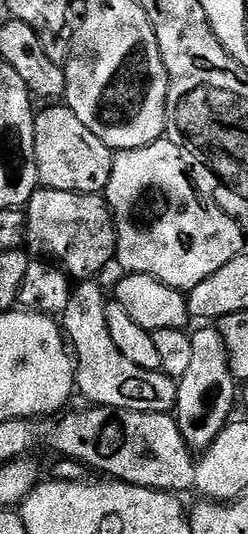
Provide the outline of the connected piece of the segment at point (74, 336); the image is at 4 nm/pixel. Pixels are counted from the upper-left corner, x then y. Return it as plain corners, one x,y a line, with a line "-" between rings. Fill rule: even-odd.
83,280
71,291
69,304
61,315
61,329
73,351
75,364
75,385
78,393
88,398
88,403
95,406
112,406
118,410
129,412
149,412
150,414
171,414
177,404
177,392
179,383
176,379
163,373
162,370
150,370
149,368
137,368
130,360
121,356
117,344
113,344
113,336
109,336
109,322
107,320
108,295
103,295
103,290
98,286
98,281

